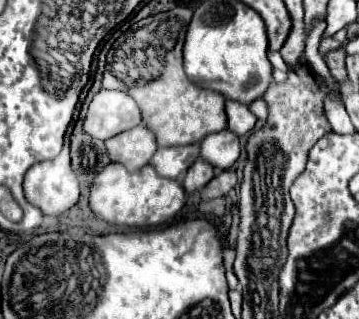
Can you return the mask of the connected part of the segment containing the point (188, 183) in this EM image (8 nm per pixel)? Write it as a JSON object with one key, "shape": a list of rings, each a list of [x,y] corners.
{"shape":[[[197,159],[185,173],[185,179],[183,179],[183,187],[187,193],[193,193],[193,191],[199,191],[203,189],[211,179],[215,177],[215,167],[203,159]]]}

